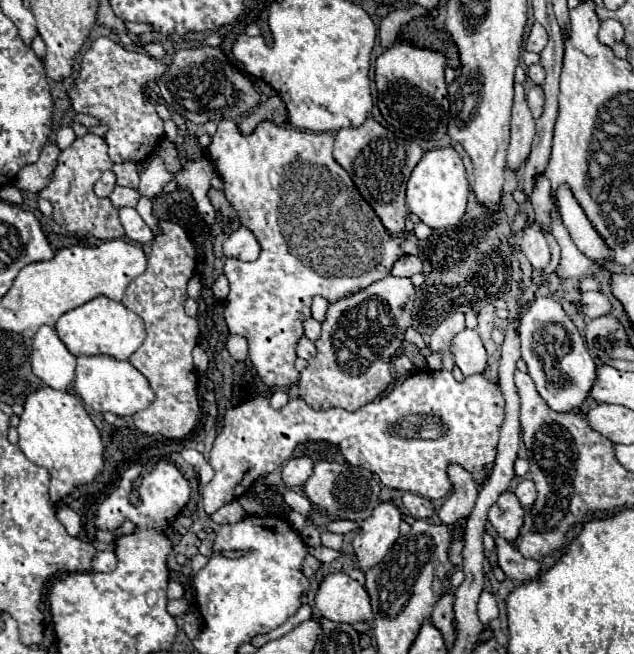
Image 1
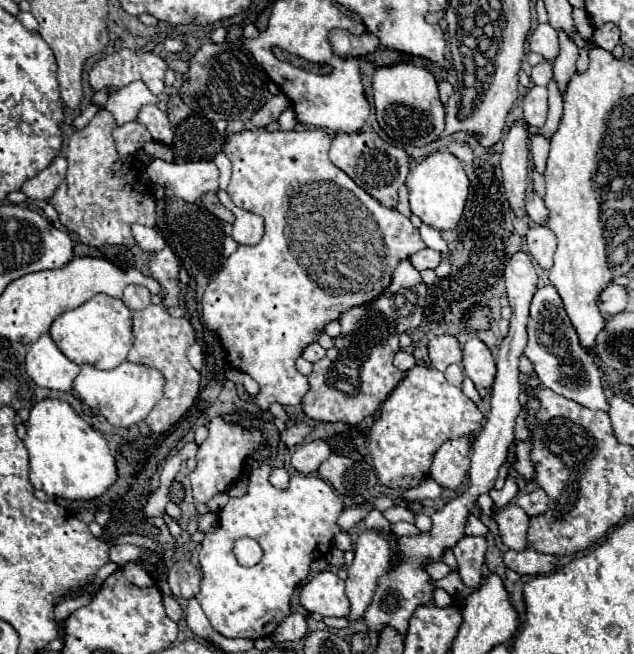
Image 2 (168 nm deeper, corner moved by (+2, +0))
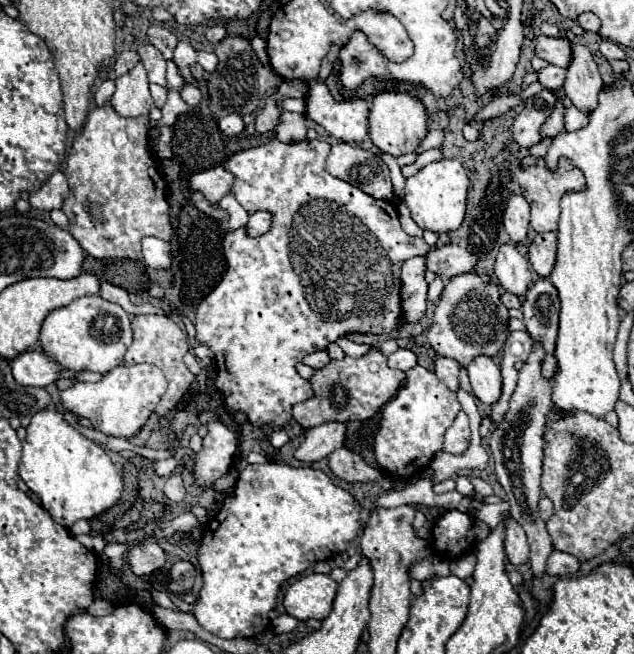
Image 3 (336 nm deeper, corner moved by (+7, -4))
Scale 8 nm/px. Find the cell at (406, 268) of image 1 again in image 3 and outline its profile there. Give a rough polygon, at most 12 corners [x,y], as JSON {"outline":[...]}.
{"outline":[[455,244],[435,246],[427,270],[449,282],[473,272],[477,256]]}

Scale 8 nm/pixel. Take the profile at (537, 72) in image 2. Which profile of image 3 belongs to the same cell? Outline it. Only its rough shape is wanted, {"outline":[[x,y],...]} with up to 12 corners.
{"outline":[[541,68],[539,84],[555,90],[565,82],[565,68]]}

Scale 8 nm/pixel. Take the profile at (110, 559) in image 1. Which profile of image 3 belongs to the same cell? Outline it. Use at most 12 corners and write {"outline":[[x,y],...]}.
{"outline":[[157,542],[133,546],[127,564],[137,576],[163,568],[165,552]]}

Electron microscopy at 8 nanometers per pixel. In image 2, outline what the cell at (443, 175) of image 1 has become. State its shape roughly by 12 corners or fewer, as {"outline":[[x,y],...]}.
{"outline":[[438,152],[406,178],[410,210],[436,230],[464,212],[468,176]]}

